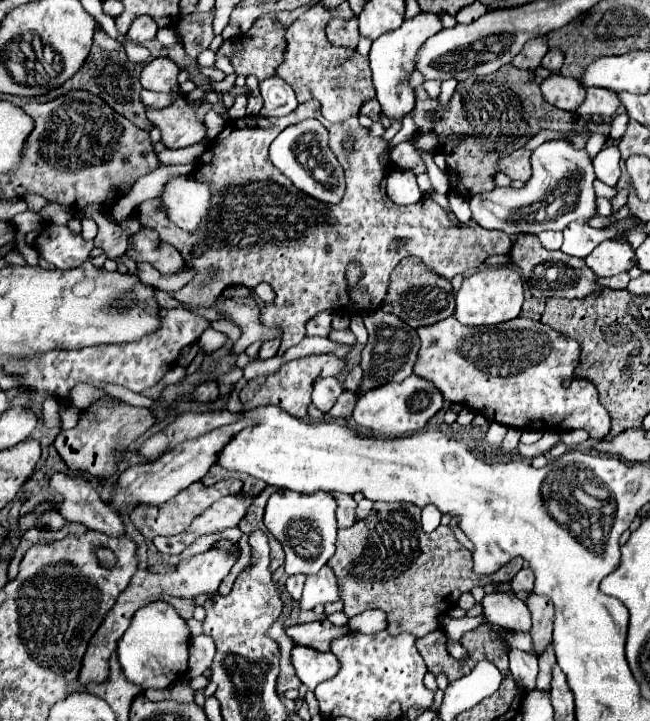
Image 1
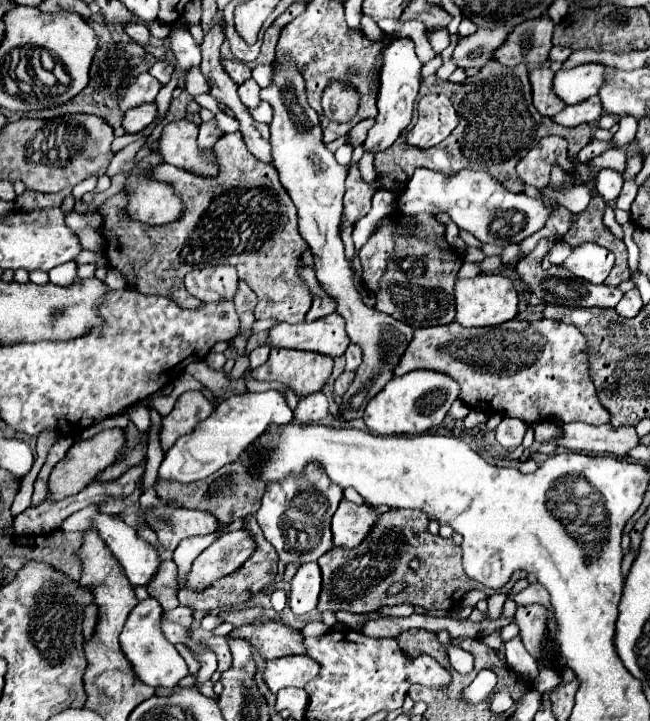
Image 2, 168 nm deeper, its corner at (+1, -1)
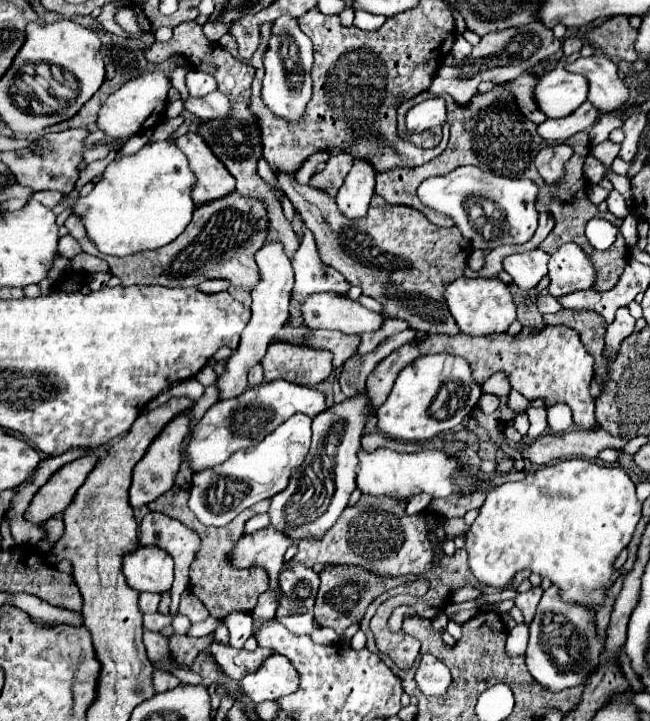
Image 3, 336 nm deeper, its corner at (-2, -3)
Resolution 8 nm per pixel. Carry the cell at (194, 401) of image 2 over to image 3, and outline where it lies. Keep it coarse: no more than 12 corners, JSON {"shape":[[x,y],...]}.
{"shape":[[189,412],[171,420],[133,470],[129,504],[173,486]]}

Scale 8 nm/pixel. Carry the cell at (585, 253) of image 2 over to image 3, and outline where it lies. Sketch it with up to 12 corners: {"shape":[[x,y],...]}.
{"shape":[[577,244],[549,258],[547,292],[589,290],[595,268]]}

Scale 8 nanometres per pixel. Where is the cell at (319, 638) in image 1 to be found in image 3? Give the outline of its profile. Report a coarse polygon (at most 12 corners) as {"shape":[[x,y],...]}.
{"shape":[[213,642],[207,654],[231,680],[255,672],[269,648],[247,652]]}

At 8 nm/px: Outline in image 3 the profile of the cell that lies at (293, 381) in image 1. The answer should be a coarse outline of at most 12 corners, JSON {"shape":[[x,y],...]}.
{"shape":[[271,342],[265,382],[315,386],[331,374],[331,352]]}

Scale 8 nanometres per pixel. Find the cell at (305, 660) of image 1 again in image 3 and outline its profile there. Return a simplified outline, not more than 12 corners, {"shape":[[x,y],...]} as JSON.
{"shape":[[271,654],[237,682],[251,702],[295,692],[299,676],[285,656]]}

